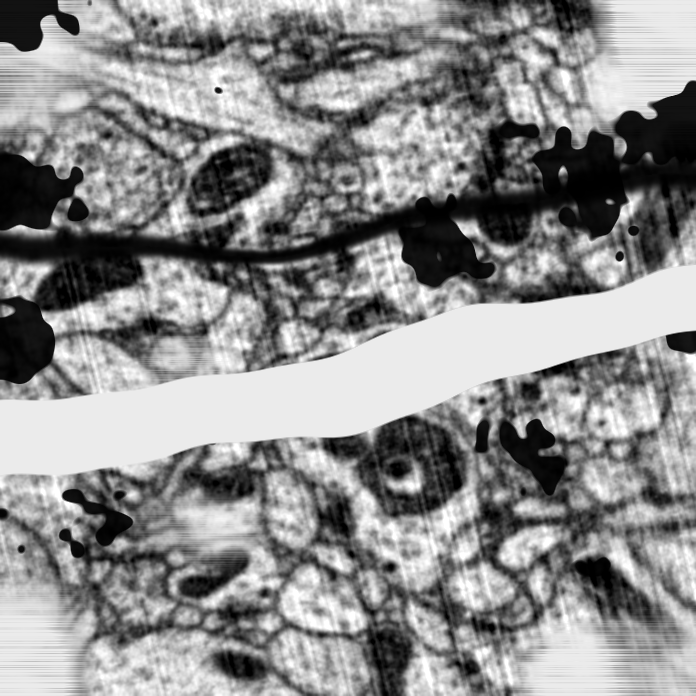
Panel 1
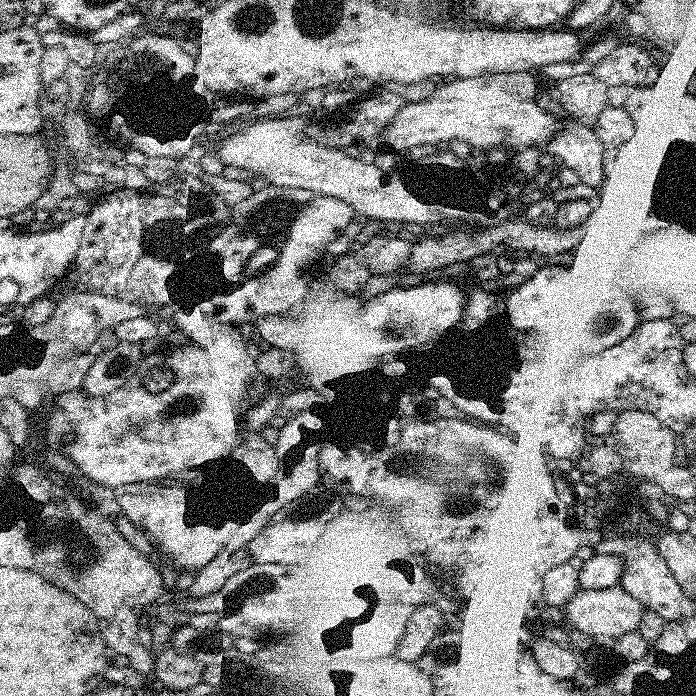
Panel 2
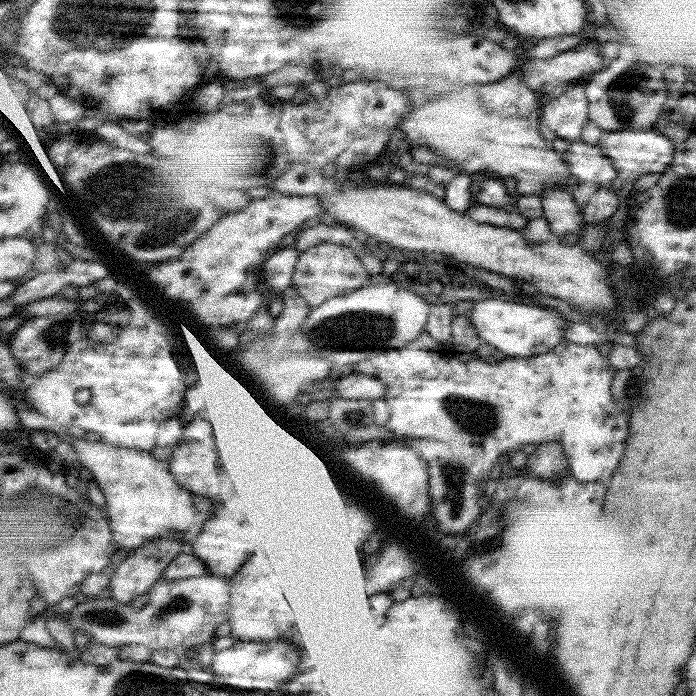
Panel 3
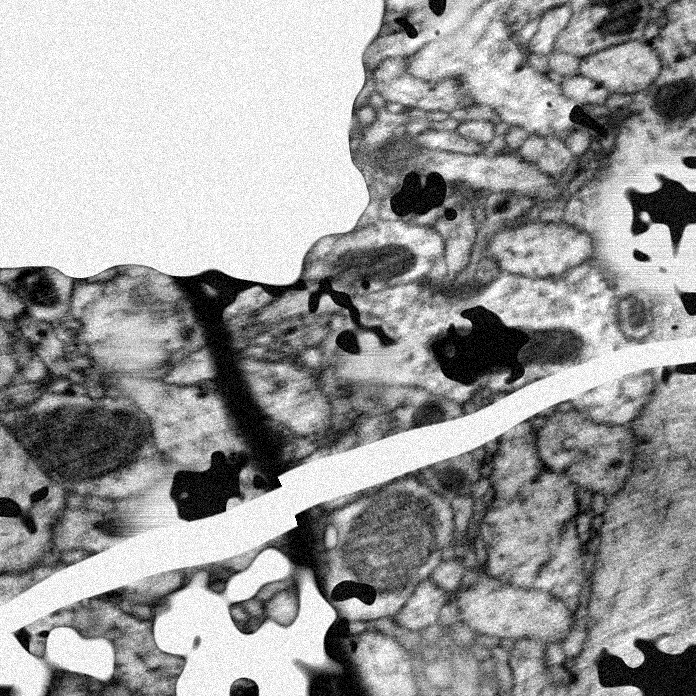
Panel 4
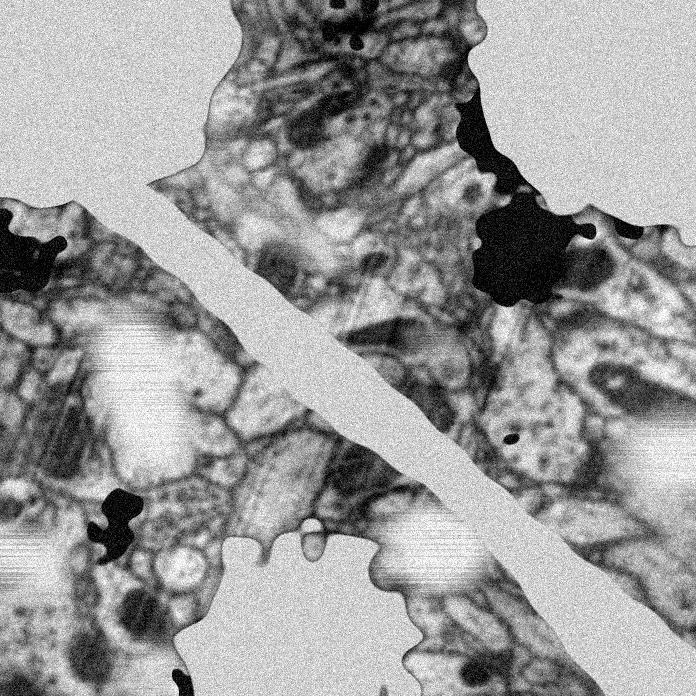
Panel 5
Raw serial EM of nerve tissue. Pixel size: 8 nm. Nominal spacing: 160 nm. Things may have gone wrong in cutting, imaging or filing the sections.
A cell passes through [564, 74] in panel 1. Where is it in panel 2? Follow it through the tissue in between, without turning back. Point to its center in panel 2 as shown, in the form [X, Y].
[614, 127]

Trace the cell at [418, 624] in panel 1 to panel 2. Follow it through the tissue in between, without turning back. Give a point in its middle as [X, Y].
[560, 663]

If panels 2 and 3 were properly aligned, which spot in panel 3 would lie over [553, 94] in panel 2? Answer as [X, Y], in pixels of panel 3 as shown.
[534, 115]

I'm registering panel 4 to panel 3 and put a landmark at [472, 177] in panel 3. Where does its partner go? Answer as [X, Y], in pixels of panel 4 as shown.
[457, 113]

